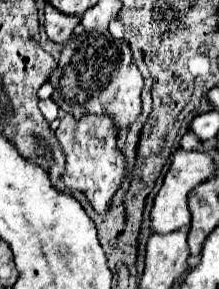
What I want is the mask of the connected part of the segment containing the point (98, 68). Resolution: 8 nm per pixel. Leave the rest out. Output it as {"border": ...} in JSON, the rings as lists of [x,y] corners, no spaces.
{"border":[[[85,31],[73,35],[61,49],[57,69],[49,77],[53,85],[53,101],[75,117],[93,113],[93,115],[111,115],[119,129],[129,127],[141,113],[141,91],[143,77],[131,57],[129,45],[125,39],[113,39],[107,31]]]}

